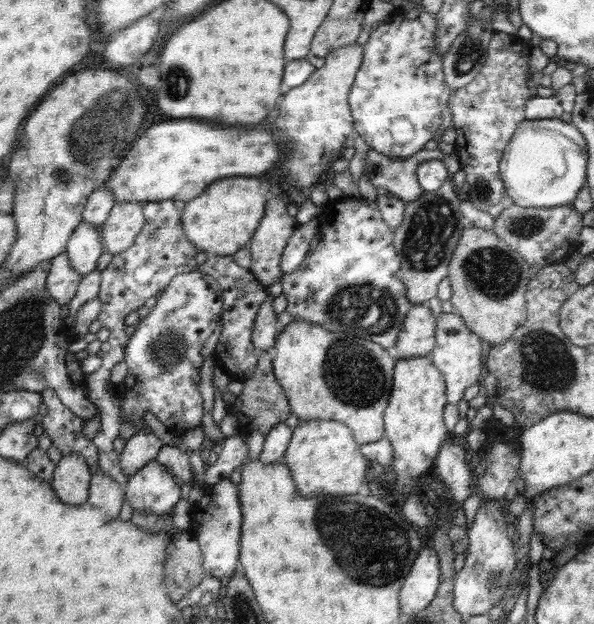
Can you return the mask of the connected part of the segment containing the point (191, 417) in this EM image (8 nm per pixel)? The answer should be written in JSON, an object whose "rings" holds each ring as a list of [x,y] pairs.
{"rings":[[[201,270],[177,275],[170,288],[160,297],[149,315],[140,321],[127,347],[126,361],[129,366],[145,366],[145,370],[139,370],[136,386],[124,394],[123,418],[125,422],[133,422],[136,433],[139,433],[149,428],[145,416],[152,412],[162,422],[161,427],[167,426],[171,432],[180,434],[204,424],[205,398],[201,392],[205,366],[203,348],[211,340],[215,328],[219,326],[219,320],[223,318],[225,291],[214,276]]]}

